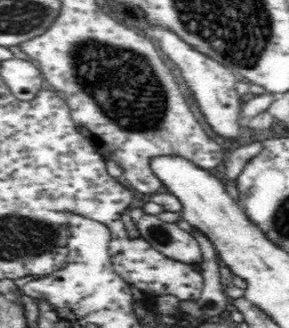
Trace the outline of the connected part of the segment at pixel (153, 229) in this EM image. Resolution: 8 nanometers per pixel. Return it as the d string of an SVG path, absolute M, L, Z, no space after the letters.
M145 213L135 224L140 241L153 246L153 249L162 252L164 256L197 266L203 262L205 256L198 240L179 228L177 223L166 223L156 215Z

